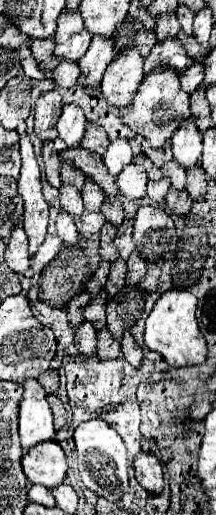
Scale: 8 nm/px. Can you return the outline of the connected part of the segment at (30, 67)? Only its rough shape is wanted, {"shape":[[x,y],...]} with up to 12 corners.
{"shape":[[21,46],[21,66],[29,78],[45,80],[47,72],[39,70],[29,46]]}

